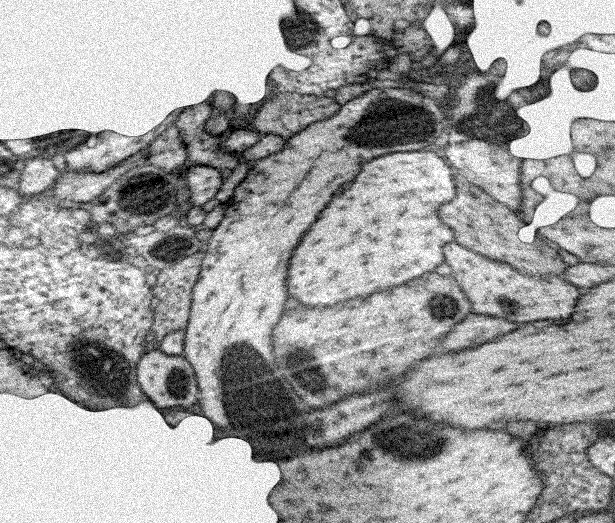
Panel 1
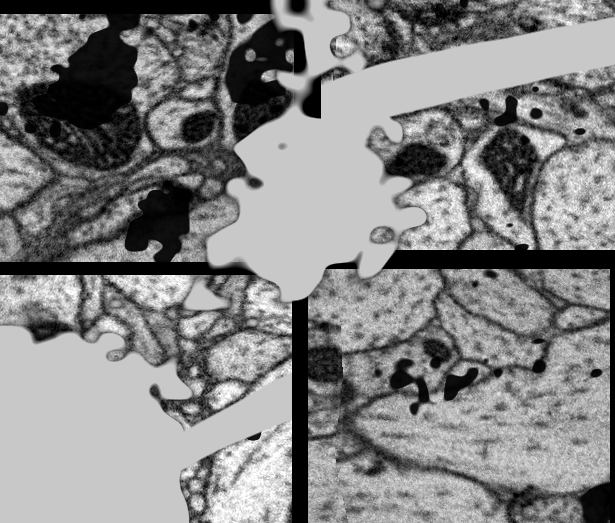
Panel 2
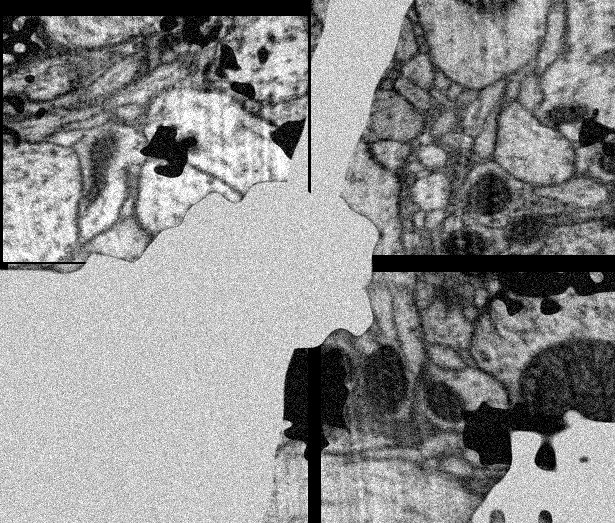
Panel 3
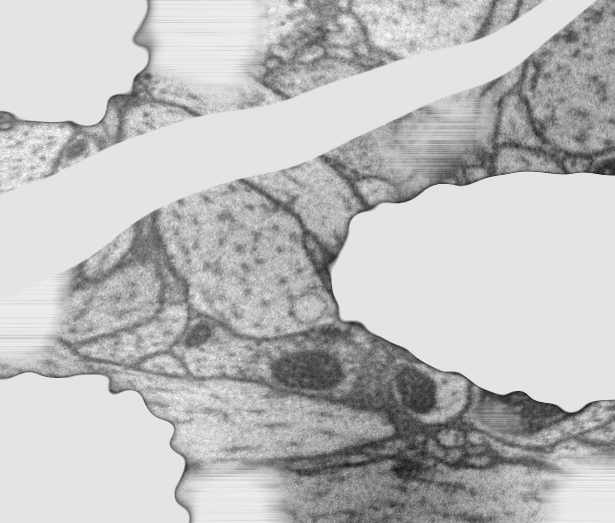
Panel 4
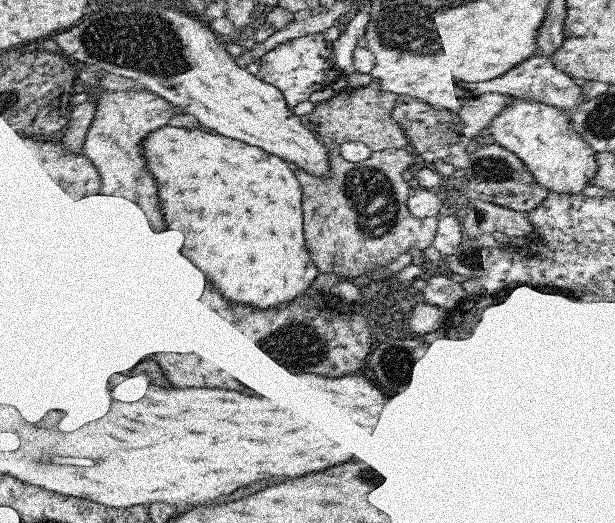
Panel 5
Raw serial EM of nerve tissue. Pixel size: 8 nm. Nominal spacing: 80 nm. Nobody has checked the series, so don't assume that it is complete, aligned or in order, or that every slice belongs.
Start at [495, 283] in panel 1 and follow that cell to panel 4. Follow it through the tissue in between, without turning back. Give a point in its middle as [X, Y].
[155, 337]

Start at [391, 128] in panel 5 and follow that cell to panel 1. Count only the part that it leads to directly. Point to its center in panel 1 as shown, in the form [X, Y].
[286, 113]

